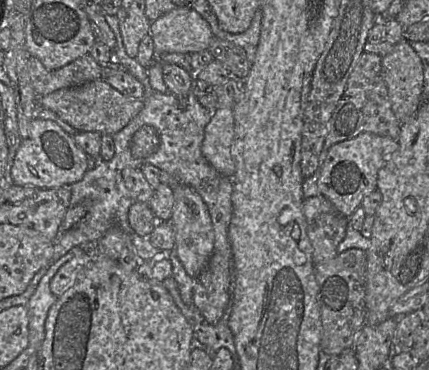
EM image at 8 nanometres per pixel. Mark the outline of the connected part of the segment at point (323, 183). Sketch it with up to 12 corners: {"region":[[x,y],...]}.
{"region":[[363,132],[332,145],[320,194],[349,218],[377,190],[397,139]]}

